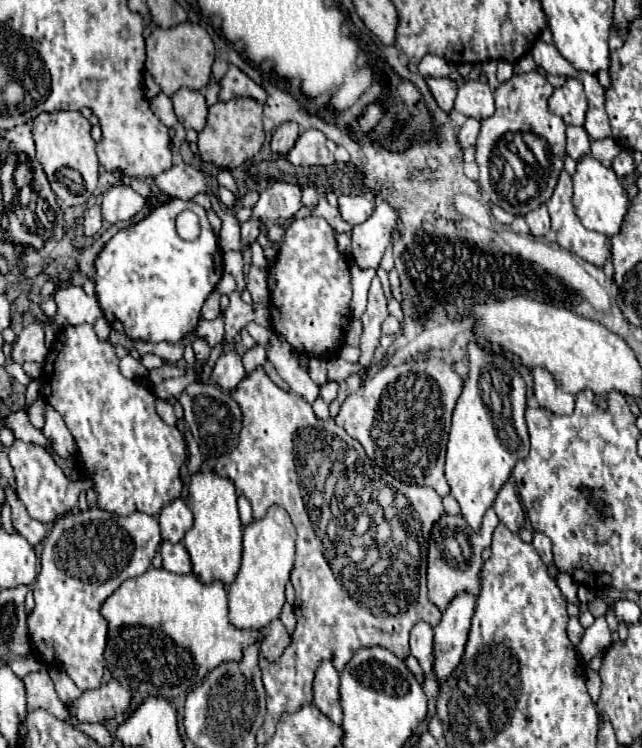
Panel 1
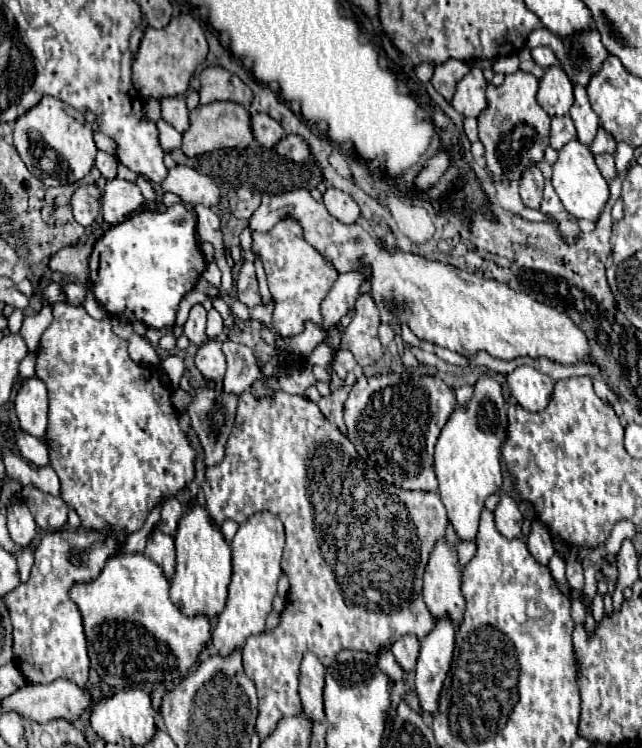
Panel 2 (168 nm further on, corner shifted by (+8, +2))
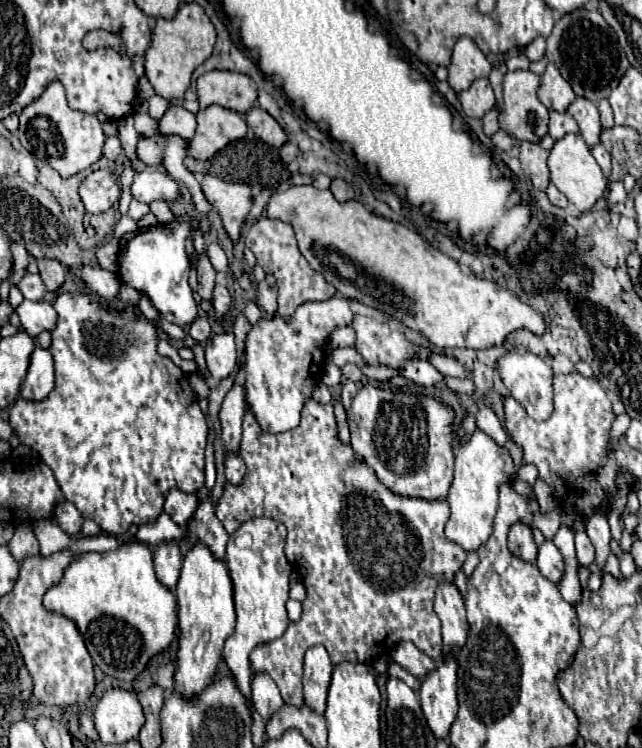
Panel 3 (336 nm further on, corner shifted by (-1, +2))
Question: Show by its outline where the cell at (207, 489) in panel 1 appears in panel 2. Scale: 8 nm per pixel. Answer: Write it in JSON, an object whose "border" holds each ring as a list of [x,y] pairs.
{"border":[[[197,500],[187,504],[187,512],[179,520],[175,534],[177,546],[177,574],[171,580],[171,600],[187,616],[207,614],[209,618],[219,614],[227,600],[227,586],[231,580],[231,546],[223,538],[219,526],[215,526],[207,508]]]}

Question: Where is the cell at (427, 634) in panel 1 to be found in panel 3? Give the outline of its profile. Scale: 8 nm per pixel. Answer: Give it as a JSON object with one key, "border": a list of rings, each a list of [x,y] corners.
{"border":[[[400,642],[394,652],[392,652],[394,662],[398,662],[404,670],[408,670],[410,674],[424,678],[428,672],[432,672],[436,668],[436,662],[432,658],[428,658],[426,654],[422,654],[412,642]]]}

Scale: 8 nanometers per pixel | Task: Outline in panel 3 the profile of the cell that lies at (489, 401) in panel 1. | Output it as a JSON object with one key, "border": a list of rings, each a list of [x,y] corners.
{"border":[[[476,430],[470,442],[460,444],[454,460],[454,480],[446,502],[450,504],[450,520],[446,522],[446,538],[456,542],[462,550],[472,552],[488,542],[498,510],[498,486],[512,482],[516,468],[510,454],[498,446],[488,434]]]}

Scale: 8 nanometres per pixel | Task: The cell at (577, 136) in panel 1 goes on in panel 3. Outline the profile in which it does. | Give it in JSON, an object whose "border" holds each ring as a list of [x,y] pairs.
{"border":[[[550,110],[550,122],[548,122],[548,134],[558,140],[568,132],[578,132],[578,124],[576,120],[568,114],[568,112],[556,112]]]}

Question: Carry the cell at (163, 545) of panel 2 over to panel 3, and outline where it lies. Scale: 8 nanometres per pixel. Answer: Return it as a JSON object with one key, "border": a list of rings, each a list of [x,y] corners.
{"border":[[[164,542],[154,552],[154,570],[158,582],[162,582],[166,588],[174,590],[178,576],[182,568],[182,556],[176,542]]]}

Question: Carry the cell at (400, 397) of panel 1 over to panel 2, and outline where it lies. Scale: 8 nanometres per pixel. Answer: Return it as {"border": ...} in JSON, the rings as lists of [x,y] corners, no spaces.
{"border":[[[389,372],[357,378],[345,402],[343,416],[349,440],[355,444],[359,456],[375,468],[383,480],[405,490],[435,492],[433,448],[455,404],[455,392],[439,376],[415,376],[403,384],[401,374]]]}

